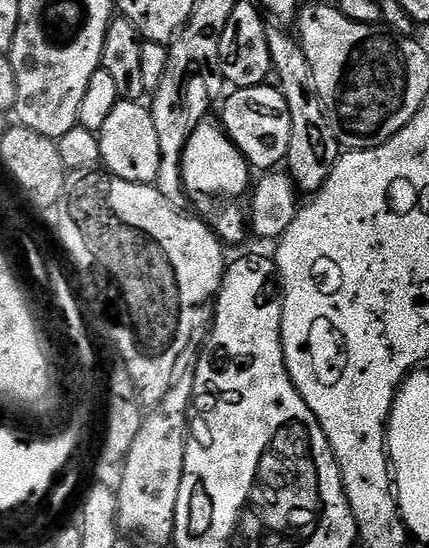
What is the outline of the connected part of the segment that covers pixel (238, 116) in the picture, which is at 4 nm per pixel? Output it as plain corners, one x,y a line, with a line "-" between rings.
274,85
240,87
226,103
222,111
221,126
230,140
237,145
251,168
274,169
285,160
292,137
292,121
288,113
286,98

